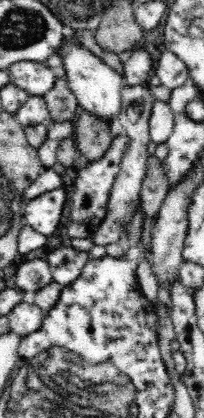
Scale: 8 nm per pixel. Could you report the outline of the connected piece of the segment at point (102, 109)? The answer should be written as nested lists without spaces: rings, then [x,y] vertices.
[[[62,42],[60,48],[57,51],[62,57],[62,66],[65,70],[67,85],[70,92],[77,98],[78,105],[83,107],[83,111],[91,112],[99,118],[105,118],[109,120],[109,130],[113,119],[117,119],[118,113],[121,109],[121,88],[124,86],[123,75],[117,73],[109,65],[105,64],[101,58],[95,56],[85,46],[79,46],[79,44],[69,44],[69,42]]]

